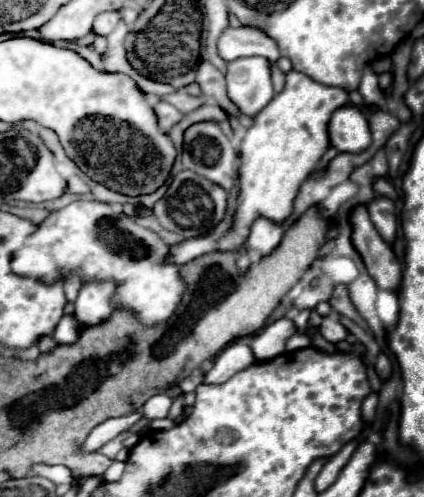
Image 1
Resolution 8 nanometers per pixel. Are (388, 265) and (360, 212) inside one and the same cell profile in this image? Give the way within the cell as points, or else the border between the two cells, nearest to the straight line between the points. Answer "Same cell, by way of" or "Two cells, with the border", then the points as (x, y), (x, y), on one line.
Same cell, by way of (372, 240)

